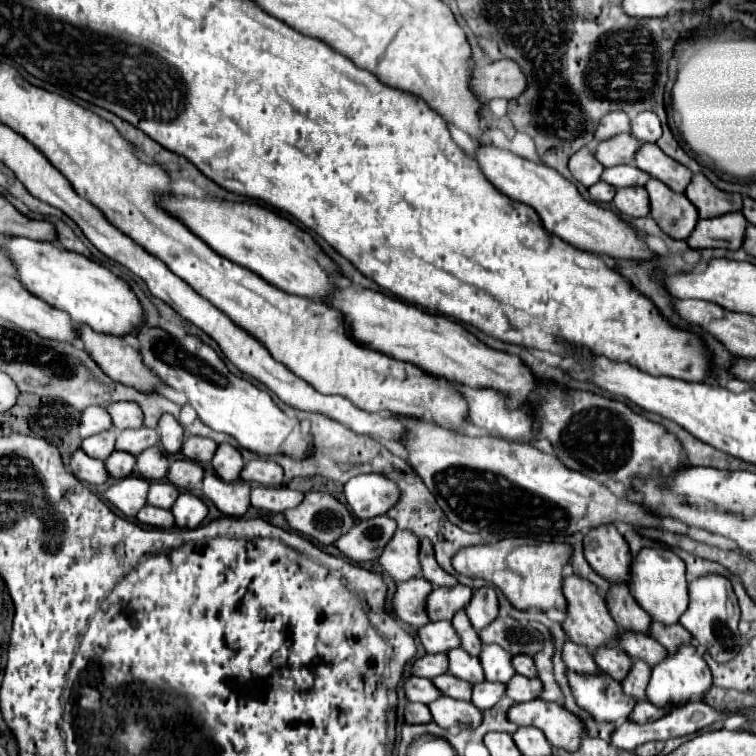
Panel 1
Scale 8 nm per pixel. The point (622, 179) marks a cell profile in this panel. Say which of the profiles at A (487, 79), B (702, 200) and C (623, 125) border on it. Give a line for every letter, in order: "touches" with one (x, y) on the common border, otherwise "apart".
A: apart
B: apart
C: apart

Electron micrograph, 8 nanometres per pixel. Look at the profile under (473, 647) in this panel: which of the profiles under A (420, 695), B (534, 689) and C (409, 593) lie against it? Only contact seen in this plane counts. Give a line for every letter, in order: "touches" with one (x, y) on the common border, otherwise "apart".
A: apart
B: apart
C: apart

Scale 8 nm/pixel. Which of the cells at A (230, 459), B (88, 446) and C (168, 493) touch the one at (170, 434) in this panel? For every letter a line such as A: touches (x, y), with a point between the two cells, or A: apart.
A: apart
B: apart
C: apart

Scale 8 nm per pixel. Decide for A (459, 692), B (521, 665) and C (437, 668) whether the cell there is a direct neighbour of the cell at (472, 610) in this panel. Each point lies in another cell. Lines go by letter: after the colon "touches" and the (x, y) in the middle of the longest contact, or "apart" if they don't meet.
A: apart
B: apart
C: apart

